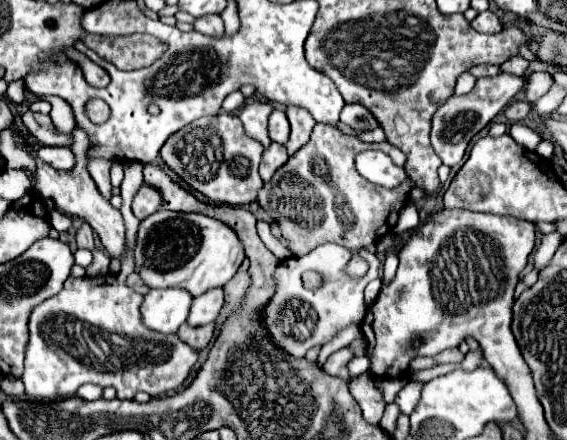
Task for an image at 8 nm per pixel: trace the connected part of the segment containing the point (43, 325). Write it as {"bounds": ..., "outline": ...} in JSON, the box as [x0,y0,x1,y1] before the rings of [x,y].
{"bounds":[24,162,198,402],"outline":[[[124,162],[124,180],[120,186],[122,194],[122,216],[126,222],[127,252],[122,257],[121,269],[118,274],[104,274],[104,276],[84,276],[74,278],[70,276],[64,284],[64,290],[58,294],[58,298],[46,300],[42,306],[36,306],[30,316],[30,342],[26,348],[26,360],[24,360],[24,388],[26,396],[32,402],[54,402],[64,400],[70,396],[76,396],[78,388],[86,382],[98,384],[100,388],[114,386],[118,398],[134,398],[136,392],[148,392],[150,396],[162,396],[172,390],[176,390],[186,376],[190,374],[192,366],[198,360],[198,352],[194,352],[190,346],[186,346],[176,334],[164,336],[158,332],[148,330],[140,320],[140,304],[142,296],[136,294],[132,288],[126,286],[126,276],[134,272],[135,261],[132,249],[136,242],[138,232],[138,220],[132,216],[132,198],[134,192],[142,186],[142,164],[140,162]]]}

